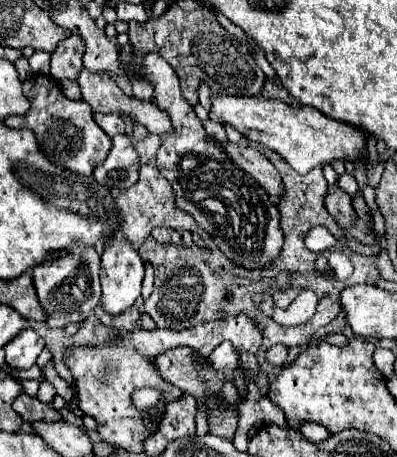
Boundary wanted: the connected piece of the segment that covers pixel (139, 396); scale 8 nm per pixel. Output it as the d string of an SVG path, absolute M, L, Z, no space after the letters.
M142 388L142 390L136 392L136 396L134 396L138 408L148 408L148 406L152 406L152 404L158 404L158 398L160 398L160 394L154 392L152 388Z

